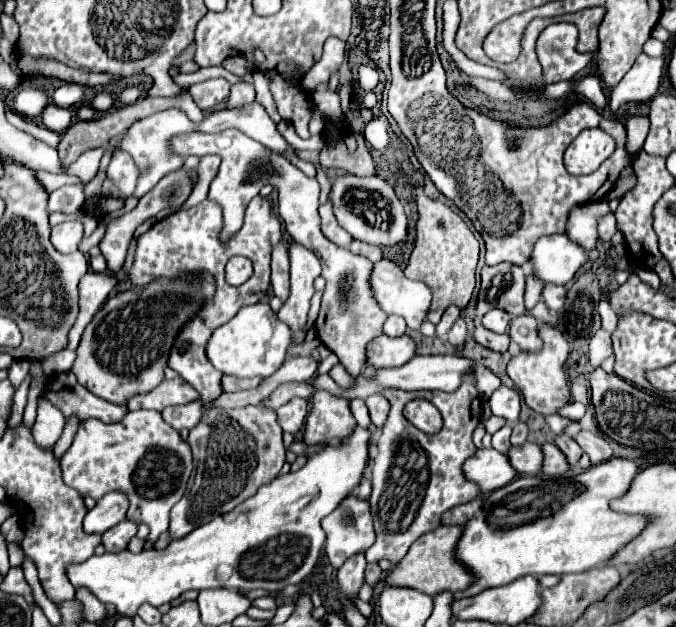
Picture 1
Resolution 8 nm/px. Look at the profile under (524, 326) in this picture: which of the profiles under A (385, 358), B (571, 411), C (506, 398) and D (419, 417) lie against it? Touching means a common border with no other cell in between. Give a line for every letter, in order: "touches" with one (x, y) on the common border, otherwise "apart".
A: apart
B: apart
C: apart
D: apart

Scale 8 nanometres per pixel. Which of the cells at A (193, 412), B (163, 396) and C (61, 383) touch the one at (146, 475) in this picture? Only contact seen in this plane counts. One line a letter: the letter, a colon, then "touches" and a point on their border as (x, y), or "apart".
A: touches (169, 423)
B: touches (145, 409)
C: touches (103, 421)

